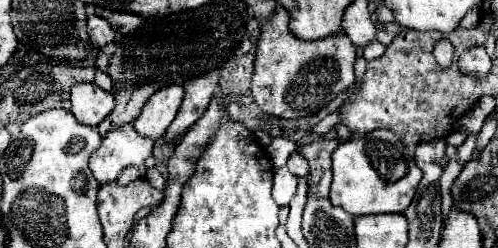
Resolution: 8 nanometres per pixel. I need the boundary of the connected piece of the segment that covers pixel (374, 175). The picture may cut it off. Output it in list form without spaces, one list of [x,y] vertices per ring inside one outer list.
[[[377,128],[365,138],[341,142],[331,154],[331,170],[333,184],[329,200],[333,206],[341,206],[353,216],[405,212],[423,176],[415,166],[411,150],[387,128]]]

